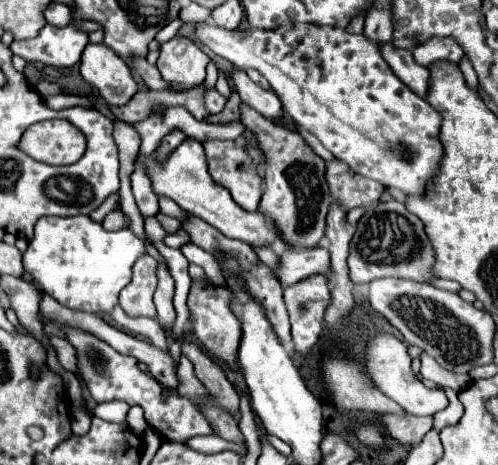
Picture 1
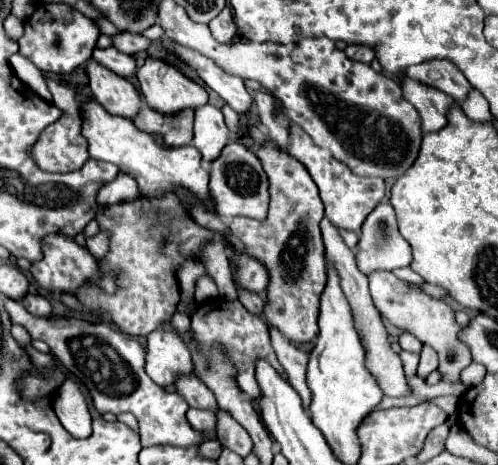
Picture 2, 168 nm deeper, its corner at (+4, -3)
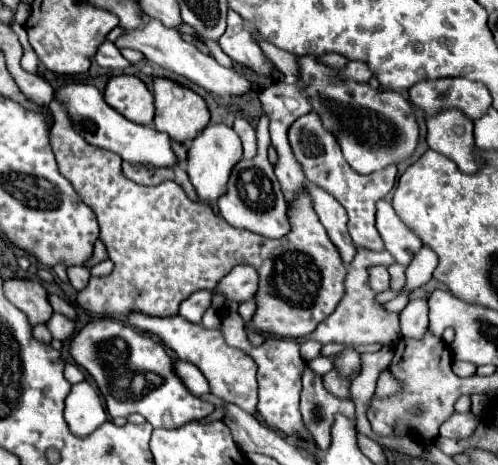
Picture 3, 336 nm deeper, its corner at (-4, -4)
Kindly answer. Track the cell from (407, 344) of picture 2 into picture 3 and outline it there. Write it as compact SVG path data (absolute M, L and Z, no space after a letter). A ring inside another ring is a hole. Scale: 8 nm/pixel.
M412 300L400 312L400 326L402 334L408 338L424 338L428 330L428 302L426 300Z

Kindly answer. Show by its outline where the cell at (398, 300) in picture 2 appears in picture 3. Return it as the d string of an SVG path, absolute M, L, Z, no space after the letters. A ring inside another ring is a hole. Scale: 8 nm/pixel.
M372 266L370 288L374 288L374 292L384 292L390 288L390 274L386 266Z

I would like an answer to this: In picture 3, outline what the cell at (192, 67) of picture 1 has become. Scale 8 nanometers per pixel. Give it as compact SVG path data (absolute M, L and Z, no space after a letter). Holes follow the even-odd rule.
M154 76L152 84L154 92L154 104L156 104L156 116L154 116L154 128L160 132L168 132L168 136L176 142L190 142L208 122L210 122L210 112L202 96L198 96L194 90L162 76Z

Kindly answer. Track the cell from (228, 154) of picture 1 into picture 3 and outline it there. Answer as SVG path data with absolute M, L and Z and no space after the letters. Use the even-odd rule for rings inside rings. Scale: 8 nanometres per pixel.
M262 116L258 126L256 126L256 138L258 138L258 152L254 158L246 160L242 158L230 174L228 180L228 190L226 194L220 196L218 210L222 214L222 218L236 228L246 228L252 230L256 234L268 236L268 238L282 238L284 234L288 234L290 224L286 218L286 200L284 194L280 190L280 182L276 180L274 174L274 166L268 162L268 146L270 146L270 134L268 134L268 118Z

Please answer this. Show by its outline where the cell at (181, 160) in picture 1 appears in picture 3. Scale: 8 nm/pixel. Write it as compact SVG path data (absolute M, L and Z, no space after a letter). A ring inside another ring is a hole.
M72 84L62 86L56 94L58 100L64 100L68 104L68 114L72 116L74 128L80 132L80 136L102 150L110 150L118 154L124 162L138 164L138 166L154 166L154 168L172 168L178 164L178 156L170 148L170 138L164 132L158 132L150 126L140 126L112 110L112 106L106 104L102 92L90 84Z

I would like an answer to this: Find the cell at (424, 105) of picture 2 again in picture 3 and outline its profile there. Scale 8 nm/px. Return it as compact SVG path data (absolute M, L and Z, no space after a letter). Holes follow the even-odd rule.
M448 108L440 114L426 116L426 142L432 150L454 160L462 172L472 174L478 170L474 158L474 134L472 120L458 112L458 108Z

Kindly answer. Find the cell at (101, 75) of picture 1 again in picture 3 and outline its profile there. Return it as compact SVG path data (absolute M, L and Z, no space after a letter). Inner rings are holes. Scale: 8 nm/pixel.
M128 74L112 76L104 88L104 100L136 124L152 124L154 96L140 78Z

